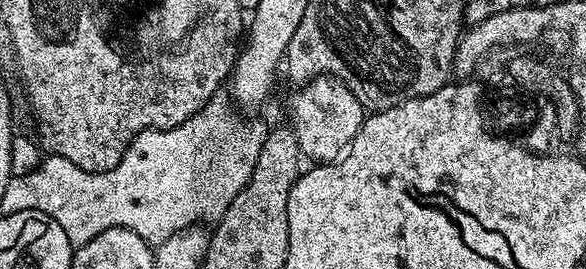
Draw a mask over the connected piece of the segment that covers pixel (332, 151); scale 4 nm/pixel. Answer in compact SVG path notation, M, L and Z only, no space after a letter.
M317 77L296 90L297 94L289 101L289 117L293 133L297 136L297 146L306 158L313 163L332 163L342 156L352 145L355 135L361 129L367 116L366 106L336 77Z

